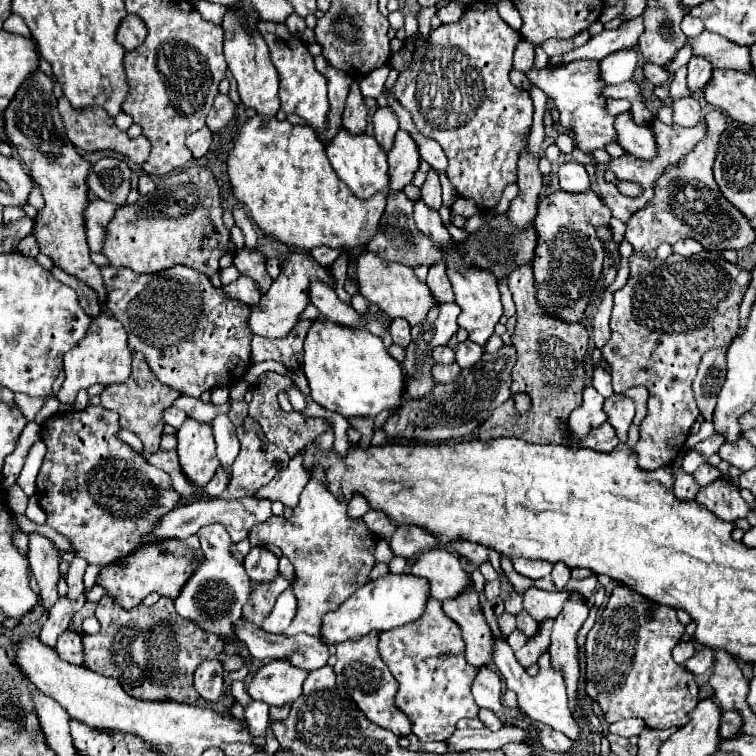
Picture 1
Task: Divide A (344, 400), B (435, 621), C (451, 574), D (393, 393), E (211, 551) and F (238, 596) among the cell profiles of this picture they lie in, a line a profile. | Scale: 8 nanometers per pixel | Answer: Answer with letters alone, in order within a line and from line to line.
A D
B
C
E F

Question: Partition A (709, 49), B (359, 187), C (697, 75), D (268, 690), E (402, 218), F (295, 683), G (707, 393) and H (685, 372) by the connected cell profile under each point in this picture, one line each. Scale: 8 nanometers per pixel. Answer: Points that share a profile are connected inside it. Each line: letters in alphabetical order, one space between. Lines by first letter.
A
B
C
D F
E
G
H

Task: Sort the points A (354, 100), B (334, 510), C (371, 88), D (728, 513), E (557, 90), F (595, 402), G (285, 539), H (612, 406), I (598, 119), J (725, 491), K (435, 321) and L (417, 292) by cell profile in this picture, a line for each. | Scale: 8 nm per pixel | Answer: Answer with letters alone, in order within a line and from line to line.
A
B G
C
D J
E I
F
H
K
L

